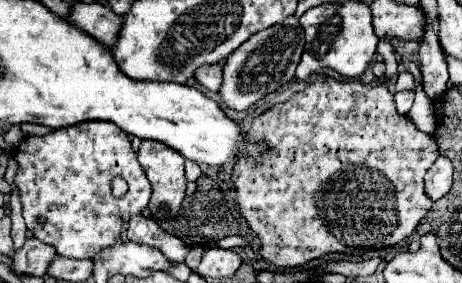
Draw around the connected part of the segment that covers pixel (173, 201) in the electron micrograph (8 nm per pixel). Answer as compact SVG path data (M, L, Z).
M142 140L142 146L138 150L138 162L146 174L146 178L152 184L152 196L150 196L150 216L154 220L172 220L178 216L180 204L184 200L186 192L186 178L184 178L184 158L174 152L172 148L166 148L166 144L156 140Z

